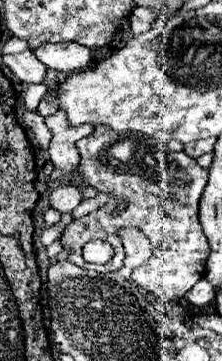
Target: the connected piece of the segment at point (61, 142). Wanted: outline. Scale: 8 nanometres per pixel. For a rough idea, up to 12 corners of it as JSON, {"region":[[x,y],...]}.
{"region":[[64,112],[46,118],[50,160],[64,176],[80,164],[80,138],[94,126],[70,126]]}

